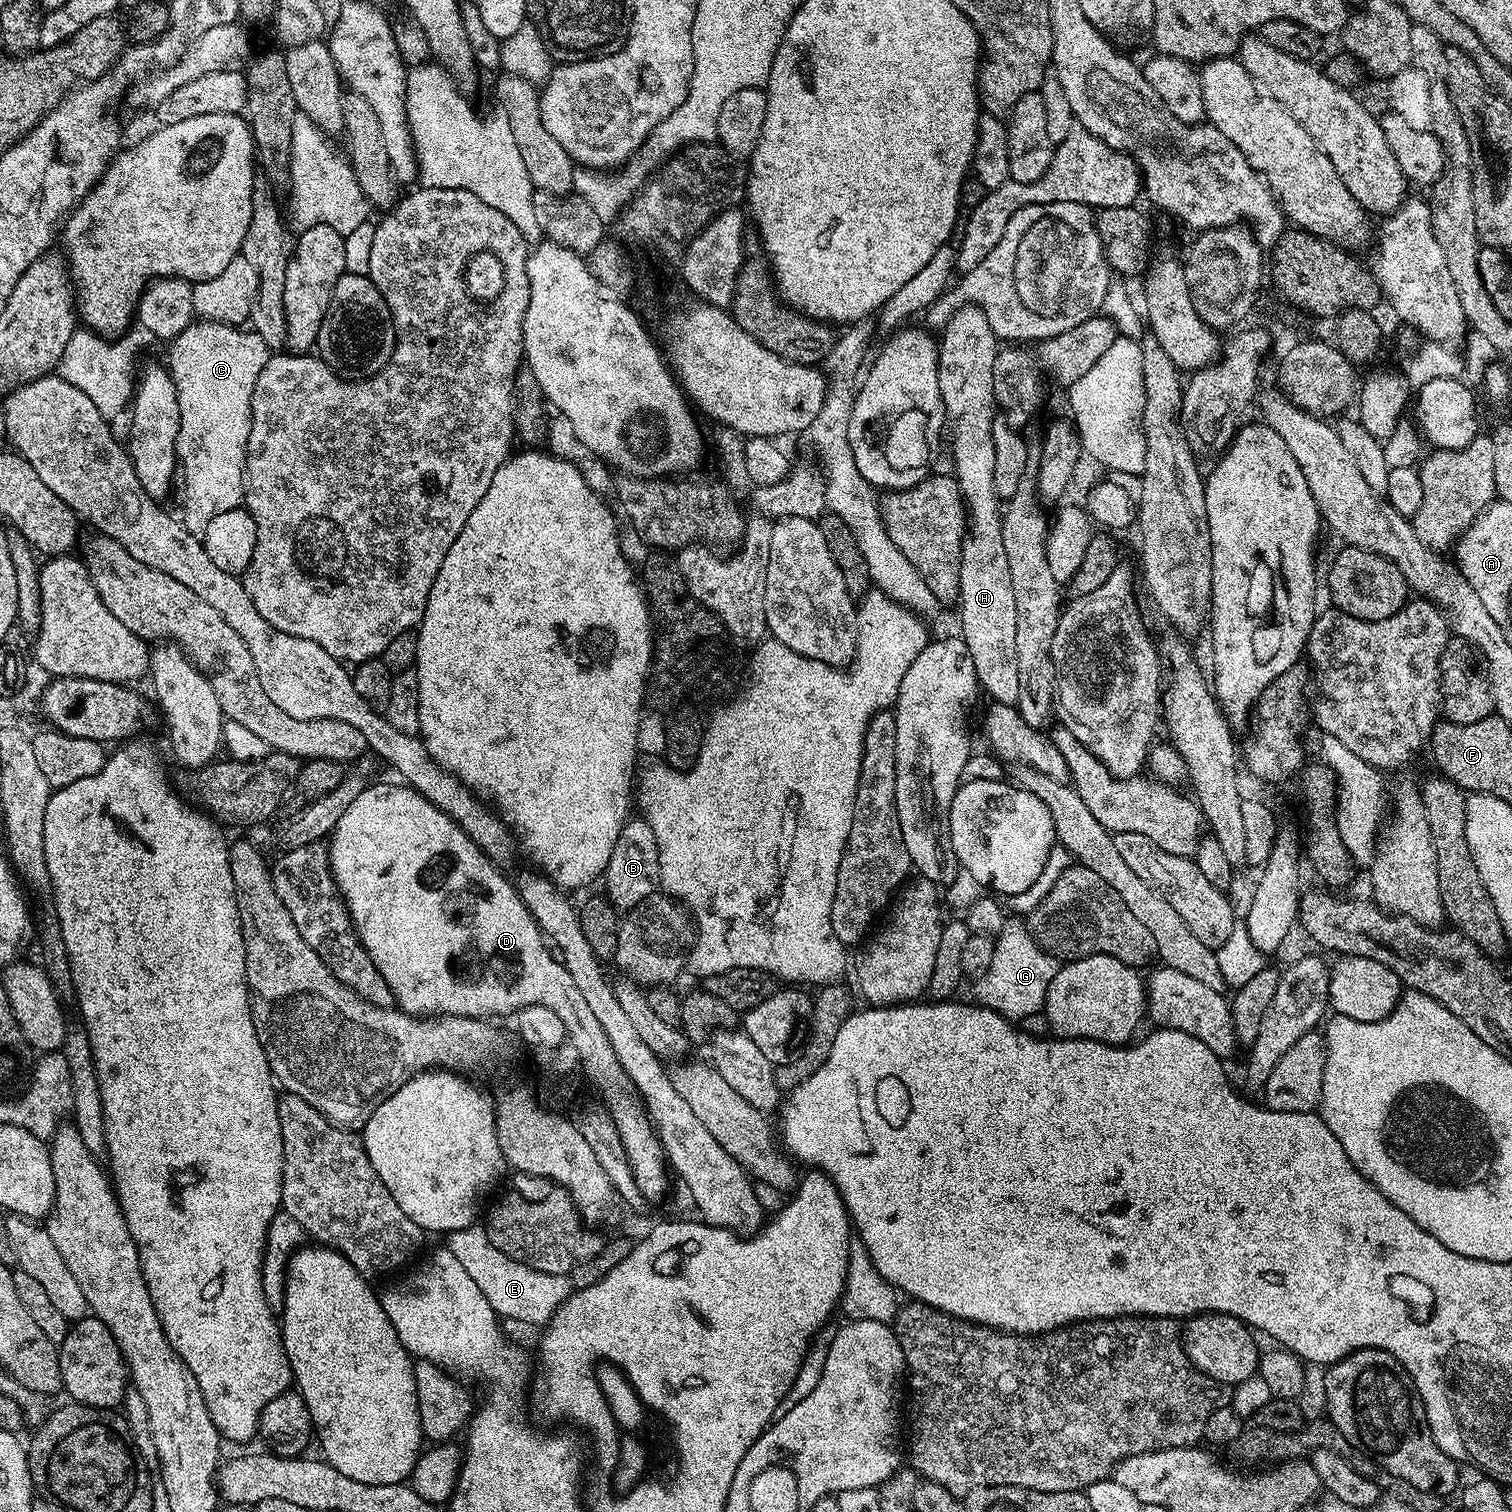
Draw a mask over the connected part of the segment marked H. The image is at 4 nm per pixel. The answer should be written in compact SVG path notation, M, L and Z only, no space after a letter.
M965 304L964 307L956 309L943 325L941 336L938 336L938 347L940 357L938 358L938 390L942 394L944 403L944 420L948 428L952 431L952 464L956 467L954 479L956 485L960 488L960 494L964 498L966 505L966 532L963 542L960 544L960 587L958 589L958 601L960 600L960 629L959 635L966 642L970 650L970 658L974 658L974 670L979 687L984 688L993 696L995 703L1000 706L1012 706L1016 704L1018 698L1018 654L1014 650L1014 634L1018 631L1018 610L1014 606L1014 582L1010 582L1010 562L1006 558L1006 546L1002 546L1002 502L994 494L994 438L992 437L992 422L998 416L998 401L994 394L994 362L998 351L998 341L996 335L986 322L986 314L974 304Z

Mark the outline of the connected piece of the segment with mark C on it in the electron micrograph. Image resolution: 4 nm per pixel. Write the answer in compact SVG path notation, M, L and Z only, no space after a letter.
M197 319L167 345L172 380L176 383L181 406L181 428L176 440L178 465L185 471L186 492L182 497L182 522L191 532L202 534L218 514L241 507L244 498L244 459L248 453L248 435L252 424L254 382L266 366L270 349L258 333L244 326Z

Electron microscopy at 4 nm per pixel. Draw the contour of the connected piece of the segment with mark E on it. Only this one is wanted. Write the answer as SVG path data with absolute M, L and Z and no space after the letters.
M473 1222L469 1228L447 1233L446 1247L452 1251L454 1258L458 1258L458 1262L462 1262L462 1267L466 1269L466 1274L470 1274L470 1279L478 1285L478 1290L482 1290L482 1294L486 1294L486 1302L490 1302L497 1317L504 1319L505 1316L508 1320L516 1319L520 1324L543 1326L556 1313L558 1306L562 1304L564 1299L571 1296L574 1291L574 1285L571 1284L571 1279L567 1275L539 1272L506 1254L502 1254L498 1250L498 1246L494 1246L494 1242L490 1242L487 1227L480 1225L479 1228L479 1223Z

